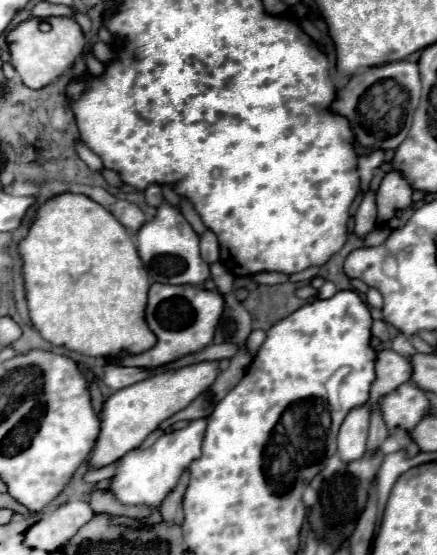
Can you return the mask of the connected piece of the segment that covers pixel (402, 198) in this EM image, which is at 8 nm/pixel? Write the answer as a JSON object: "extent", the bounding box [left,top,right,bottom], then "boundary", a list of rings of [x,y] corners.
{"extent":[376,172,412,224],"boundary":[[[388,172],[376,192],[378,218],[376,224],[384,224],[396,216],[398,210],[404,210],[412,204],[412,186],[396,172]]]}

